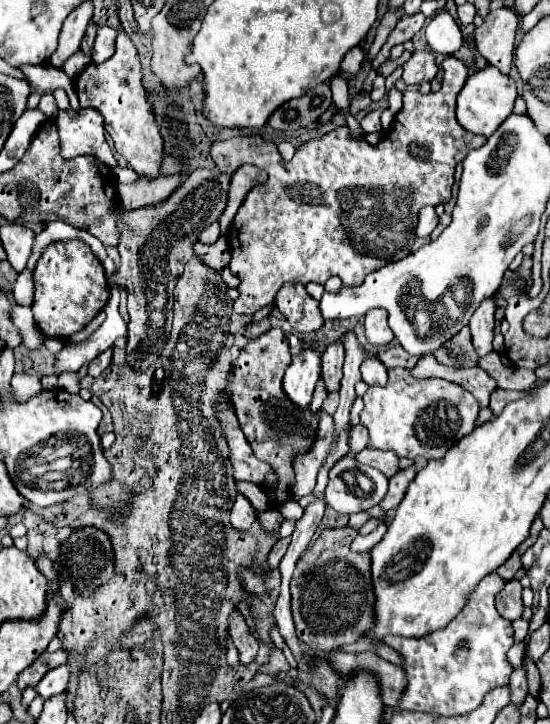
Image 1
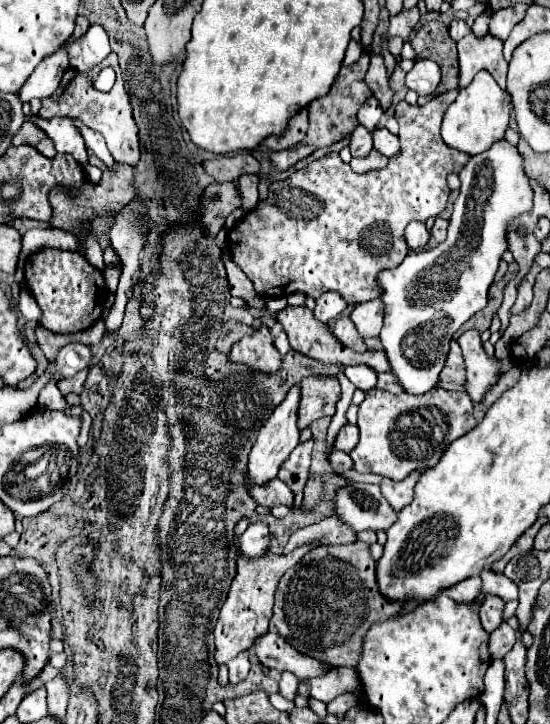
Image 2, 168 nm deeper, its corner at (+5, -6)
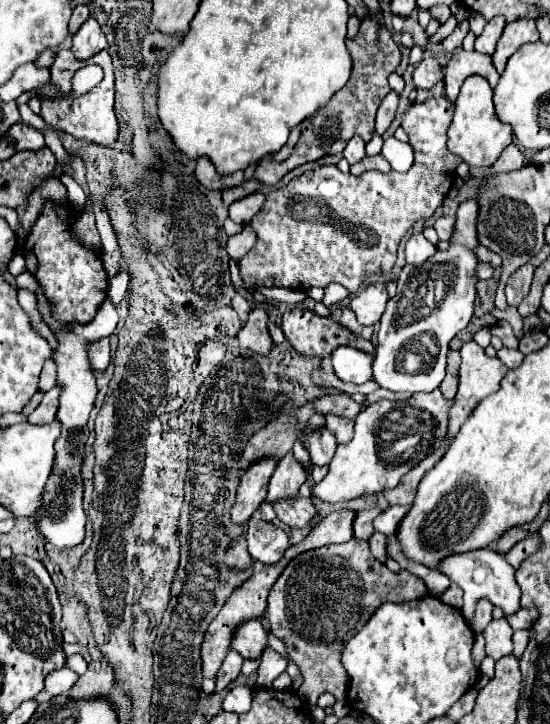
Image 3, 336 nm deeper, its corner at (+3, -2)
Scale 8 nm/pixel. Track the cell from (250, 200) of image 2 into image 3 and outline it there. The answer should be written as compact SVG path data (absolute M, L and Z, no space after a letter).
M368 14L360 26L360 32L356 34L356 38L346 40L346 46L348 46L348 52L350 52L352 64L354 64L348 84L340 92L336 92L324 108L320 108L314 116L310 116L302 122L302 134L300 134L300 140L298 140L294 152L290 154L290 158L286 158L284 162L274 162L272 158L260 160L260 164L256 168L258 182L262 182L266 186L274 186L284 174L288 174L296 166L318 160L326 154L342 152L354 134L362 136L366 142L372 138L376 110L378 110L382 98L390 92L388 76L400 64L400 48L392 40L386 26L384 24L380 26L380 24L382 24L382 18L376 20L372 14Z

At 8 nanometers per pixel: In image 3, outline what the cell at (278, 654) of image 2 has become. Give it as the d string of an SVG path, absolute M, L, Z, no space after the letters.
M250 620L242 624L232 640L232 650L238 650L248 660L260 660L262 652L268 648L268 630L260 620Z

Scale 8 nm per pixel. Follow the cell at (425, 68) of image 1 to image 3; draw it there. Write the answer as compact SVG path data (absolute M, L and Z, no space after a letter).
M424 58L412 72L416 88L432 88L444 74L440 72L440 64L434 58Z

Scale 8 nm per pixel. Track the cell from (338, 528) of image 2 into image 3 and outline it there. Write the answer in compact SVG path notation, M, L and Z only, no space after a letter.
M378 508L356 512L356 516L354 516L354 538L368 540L368 538L372 536L372 532L374 532L374 528L372 528L372 520L376 518L376 514L380 514Z

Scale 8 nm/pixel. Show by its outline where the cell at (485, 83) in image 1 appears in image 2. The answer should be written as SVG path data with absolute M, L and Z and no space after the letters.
M482 70L474 76L474 80L466 88L460 90L454 104L446 110L442 122L442 138L450 148L476 156L488 150L494 142L504 138L508 120L510 120L510 98L496 84L496 80Z

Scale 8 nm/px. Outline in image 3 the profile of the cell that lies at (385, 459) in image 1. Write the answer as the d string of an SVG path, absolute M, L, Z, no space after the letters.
M320 428L320 430L312 432L310 436L302 436L302 442L308 448L312 462L316 466L328 466L332 462L332 456L336 454L336 448L338 448L336 438L326 428Z

